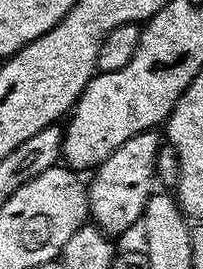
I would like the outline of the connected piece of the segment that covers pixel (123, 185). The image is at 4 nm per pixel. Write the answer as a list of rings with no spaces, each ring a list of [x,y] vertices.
[[[156,131],[140,132],[135,134],[135,138],[127,138],[115,154],[97,165],[92,173],[93,181],[88,181],[89,216],[92,223],[110,238],[117,238],[120,232],[127,231],[145,215],[149,197],[155,191],[156,154],[163,143],[162,137],[157,135]]]

